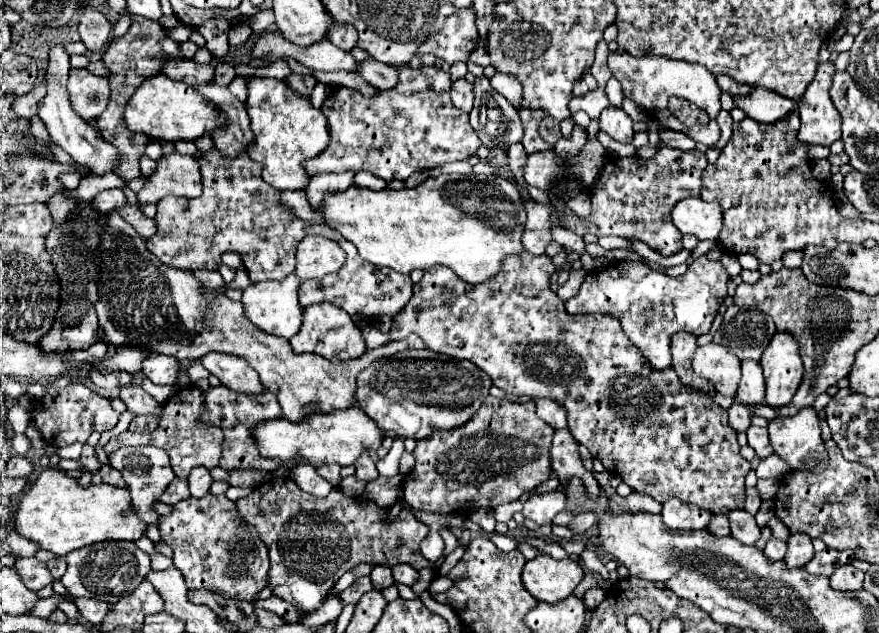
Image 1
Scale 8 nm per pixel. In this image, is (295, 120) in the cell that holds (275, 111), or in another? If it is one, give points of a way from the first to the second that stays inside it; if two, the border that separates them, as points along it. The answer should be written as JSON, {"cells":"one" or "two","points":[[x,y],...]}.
{"cells":"one","points":[[294,112]]}

